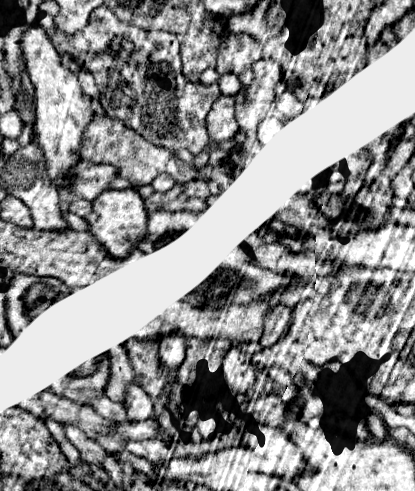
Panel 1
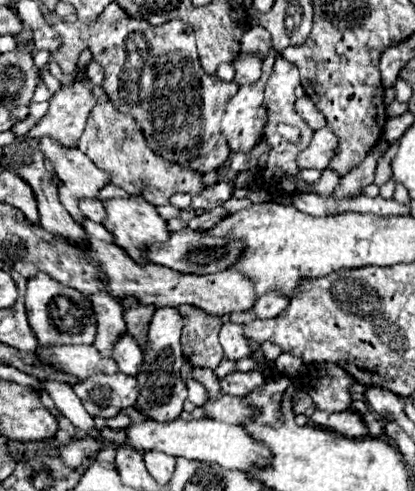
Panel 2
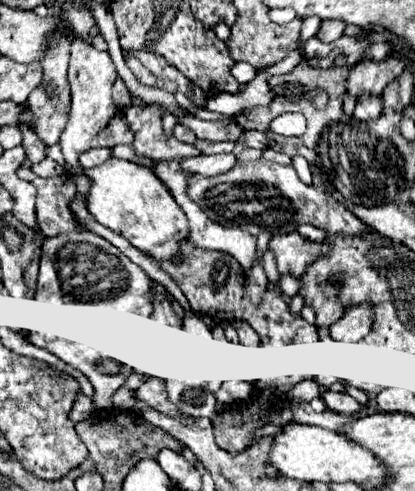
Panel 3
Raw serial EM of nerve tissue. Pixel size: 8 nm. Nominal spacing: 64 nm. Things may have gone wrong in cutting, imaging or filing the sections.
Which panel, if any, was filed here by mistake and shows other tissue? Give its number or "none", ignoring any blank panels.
none

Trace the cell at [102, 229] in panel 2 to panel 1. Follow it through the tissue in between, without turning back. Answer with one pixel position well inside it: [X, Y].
[79, 224]

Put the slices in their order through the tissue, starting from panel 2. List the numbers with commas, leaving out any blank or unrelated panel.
2, 1, 3

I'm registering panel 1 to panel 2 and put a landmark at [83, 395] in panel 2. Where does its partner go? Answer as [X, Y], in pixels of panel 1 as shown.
[93, 432]

